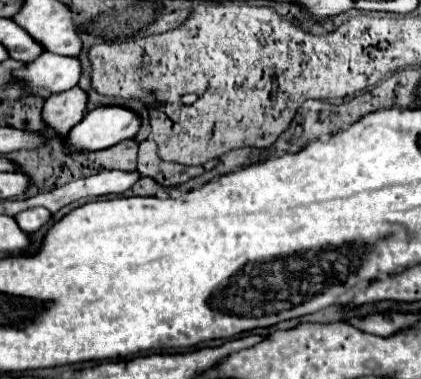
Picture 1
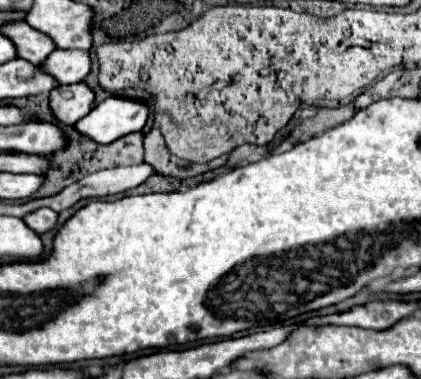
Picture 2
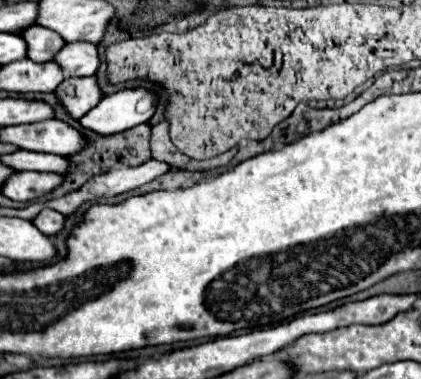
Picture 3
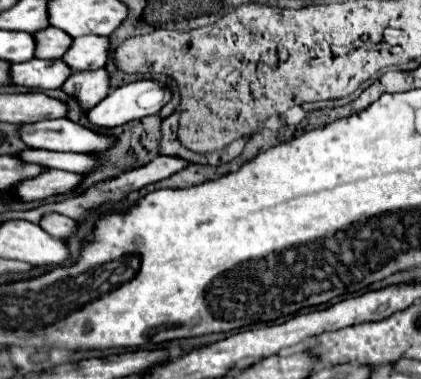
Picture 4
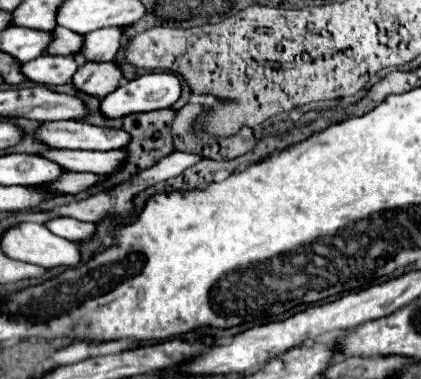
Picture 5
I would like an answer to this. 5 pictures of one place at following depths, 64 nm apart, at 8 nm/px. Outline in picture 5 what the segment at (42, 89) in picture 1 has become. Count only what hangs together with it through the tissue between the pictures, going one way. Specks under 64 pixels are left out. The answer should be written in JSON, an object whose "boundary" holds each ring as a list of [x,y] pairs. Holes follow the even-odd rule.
{"boundary":[[[100,28],[96,32],[86,34],[84,38],[84,52],[80,54],[84,60],[96,60],[96,62],[108,62],[114,60],[120,50],[120,38],[124,36],[122,28]]]}

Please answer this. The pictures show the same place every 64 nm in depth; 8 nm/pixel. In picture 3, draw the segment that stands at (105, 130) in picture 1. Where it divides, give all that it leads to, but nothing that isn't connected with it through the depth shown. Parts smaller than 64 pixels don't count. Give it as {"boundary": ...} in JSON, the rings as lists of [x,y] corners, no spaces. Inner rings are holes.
{"boundary":[[[144,86],[124,88],[104,96],[96,108],[80,118],[80,124],[98,134],[116,134],[148,122],[154,116],[156,106],[158,96],[152,90]]]}

